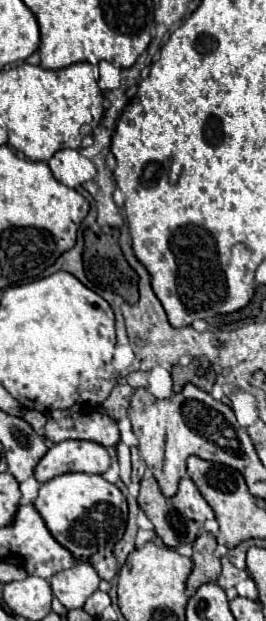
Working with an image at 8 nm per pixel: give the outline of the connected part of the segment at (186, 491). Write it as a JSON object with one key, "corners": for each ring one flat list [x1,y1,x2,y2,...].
{"corners":[[154,477,142,479,138,505,146,513,146,517,154,523,154,529,166,547,178,547,180,543,194,543,194,539,196,539,200,527,206,523,206,519,214,517,214,511,210,509,206,499,200,495,200,491,196,489,196,485,190,477,184,477,180,481,180,489,174,497,164,497,158,487,158,481]]}

